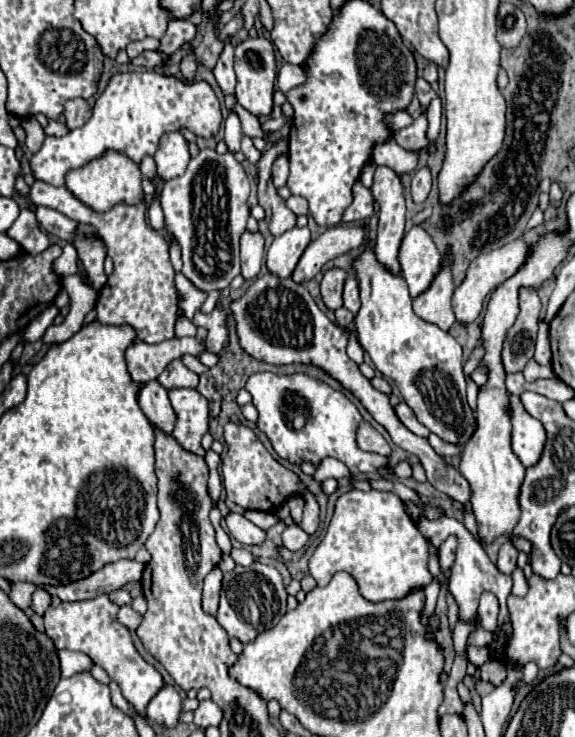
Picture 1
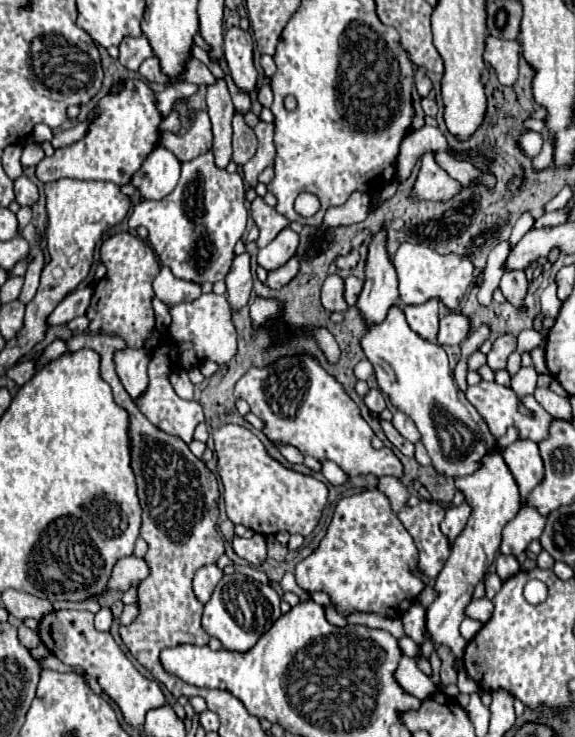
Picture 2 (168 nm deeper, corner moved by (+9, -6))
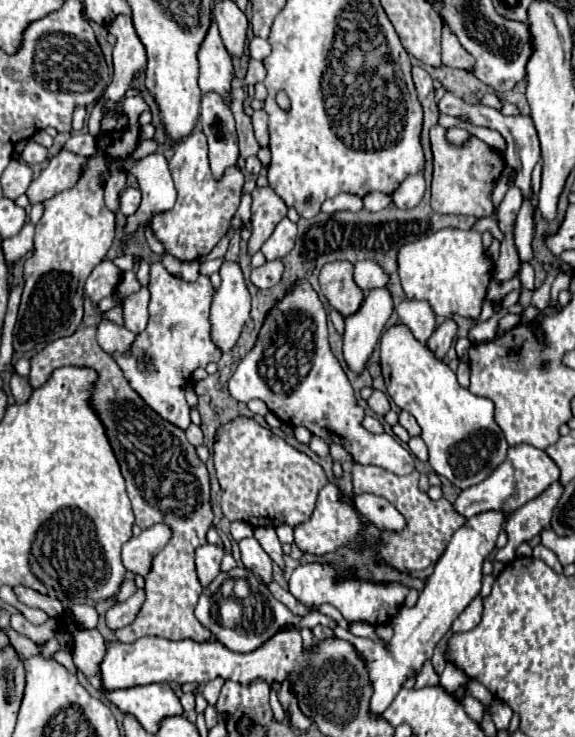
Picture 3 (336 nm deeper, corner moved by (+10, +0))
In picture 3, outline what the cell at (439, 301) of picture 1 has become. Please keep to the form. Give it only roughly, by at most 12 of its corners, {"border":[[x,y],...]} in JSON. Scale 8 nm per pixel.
{"border":[[404,300],[400,322],[418,342],[426,342],[436,324],[428,302]]}

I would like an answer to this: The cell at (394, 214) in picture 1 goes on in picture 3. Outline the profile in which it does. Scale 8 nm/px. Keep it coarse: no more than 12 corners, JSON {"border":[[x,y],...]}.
{"border":[[388,288],[348,316],[344,360],[362,374],[392,310]]}

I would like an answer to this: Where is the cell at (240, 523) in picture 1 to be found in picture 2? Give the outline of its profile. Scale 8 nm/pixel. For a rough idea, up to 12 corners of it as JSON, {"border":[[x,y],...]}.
{"border":[[233,536],[237,556],[253,566],[267,558],[265,536]]}

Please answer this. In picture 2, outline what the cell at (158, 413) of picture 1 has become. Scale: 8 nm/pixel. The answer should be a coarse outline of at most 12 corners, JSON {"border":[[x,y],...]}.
{"border":[[147,350],[115,354],[115,368],[127,394],[149,386]]}

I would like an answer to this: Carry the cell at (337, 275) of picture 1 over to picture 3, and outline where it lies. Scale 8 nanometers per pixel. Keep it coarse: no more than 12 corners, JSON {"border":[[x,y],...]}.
{"border":[[336,260],[320,270],[328,304],[352,316],[364,302],[354,264]]}

